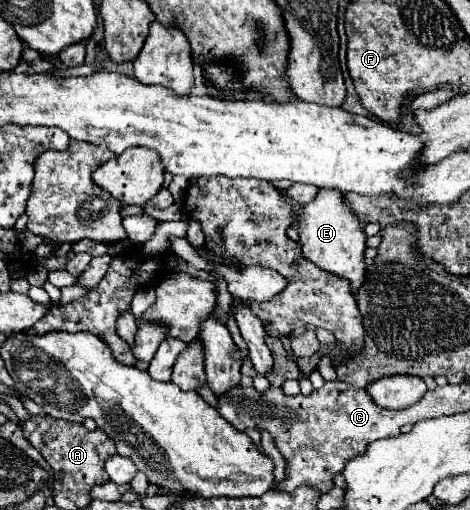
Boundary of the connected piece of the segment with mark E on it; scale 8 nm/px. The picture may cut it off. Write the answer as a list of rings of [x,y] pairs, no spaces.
[[[319,189],[315,201],[303,205],[297,211],[299,223],[299,243],[303,247],[303,257],[321,267],[327,273],[343,277],[351,283],[351,291],[357,293],[359,287],[365,283],[367,263],[365,263],[365,241],[367,235],[361,223],[351,215],[349,207],[341,199],[341,191],[335,189]]]

